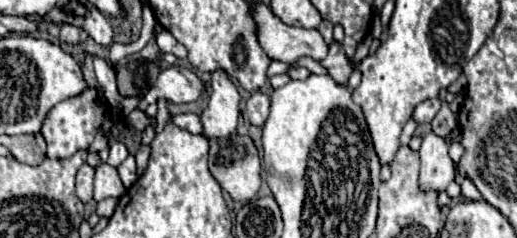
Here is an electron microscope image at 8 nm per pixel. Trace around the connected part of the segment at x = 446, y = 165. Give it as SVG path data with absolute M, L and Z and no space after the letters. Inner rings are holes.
M425 135L419 153L421 153L421 175L419 175L421 187L443 191L455 179L453 161L447 153L447 143L439 135Z

